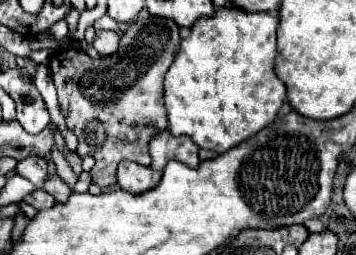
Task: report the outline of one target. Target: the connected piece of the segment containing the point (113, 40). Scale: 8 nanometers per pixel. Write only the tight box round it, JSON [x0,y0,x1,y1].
[94,31,118,55]

